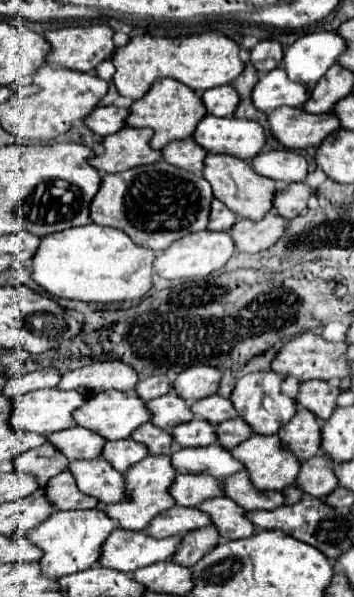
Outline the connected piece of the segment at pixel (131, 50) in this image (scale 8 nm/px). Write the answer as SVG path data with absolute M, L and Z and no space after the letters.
M204 32L186 38L136 36L114 52L112 64L116 66L114 84L118 92L132 100L140 100L158 78L174 78L188 88L200 86L194 90L204 92L208 88L234 82L244 70L244 62L240 60L240 46L220 32Z

